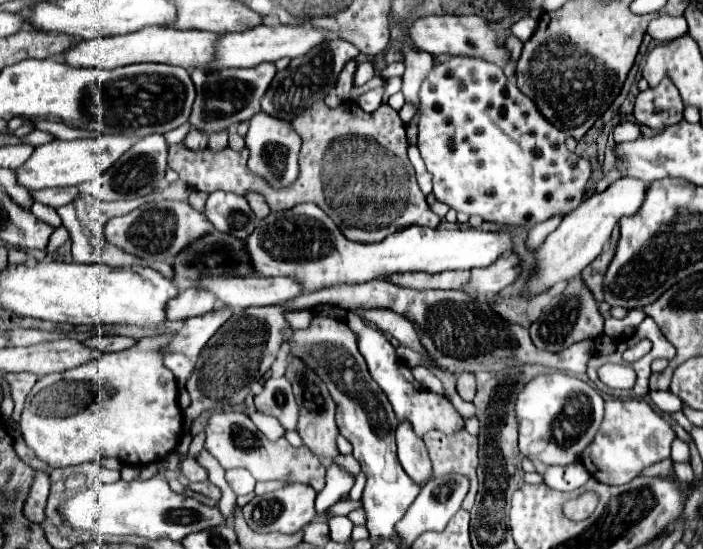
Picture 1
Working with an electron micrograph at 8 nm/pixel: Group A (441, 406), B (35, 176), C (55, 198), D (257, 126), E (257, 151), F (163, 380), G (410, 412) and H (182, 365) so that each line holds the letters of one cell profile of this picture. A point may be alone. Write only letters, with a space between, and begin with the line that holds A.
A G
B
C
D E
F
H

